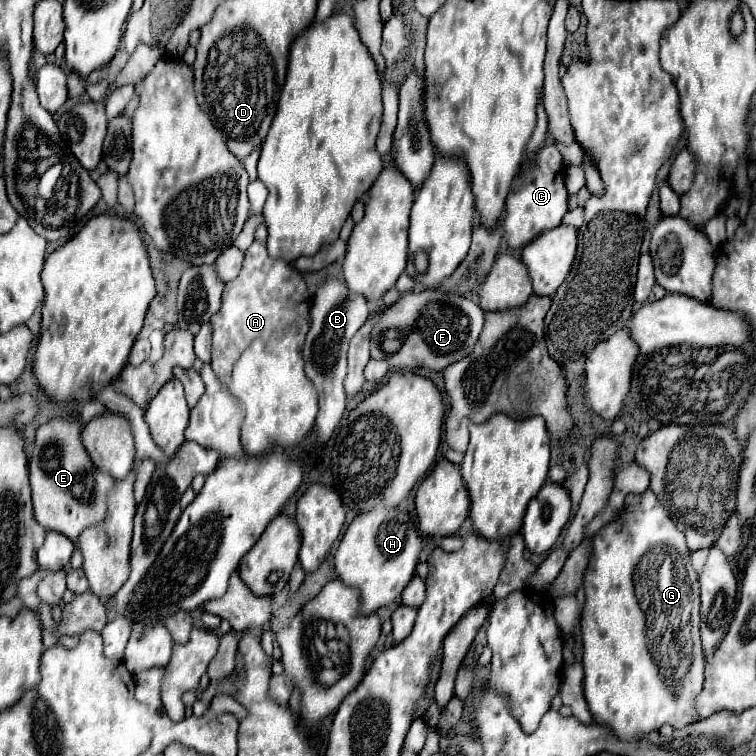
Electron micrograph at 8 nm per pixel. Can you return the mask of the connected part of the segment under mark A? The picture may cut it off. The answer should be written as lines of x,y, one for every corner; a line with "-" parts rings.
254,240
252,246
244,252
244,264
240,274
234,280
226,282
222,294
222,308
210,318
212,326
210,366
218,376
218,380
222,382
222,386
244,406
240,442
244,452
250,456
268,452
274,444
280,444
284,448
296,446
314,426
314,418
318,412
316,392
304,374
304,360
302,360
302,344
310,328
308,304
310,294
306,282
302,274
294,268
294,264
286,264
284,260
272,258
266,252
266,244

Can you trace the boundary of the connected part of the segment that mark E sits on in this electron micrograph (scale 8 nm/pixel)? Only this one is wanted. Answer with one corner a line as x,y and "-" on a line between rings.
76,416
52,418
36,430
30,454
30,486
34,518
44,530
62,532
70,540
76,540
82,530
102,522
106,492
112,484
112,476
94,468
88,452
84,450

